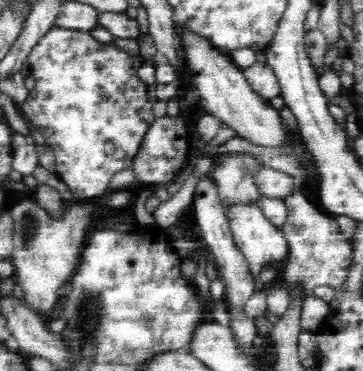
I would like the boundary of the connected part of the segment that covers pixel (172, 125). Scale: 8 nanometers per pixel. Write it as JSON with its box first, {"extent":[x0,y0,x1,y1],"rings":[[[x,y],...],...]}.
{"extent":[131,118,189,186],"rings":[[[156,118],[146,130],[135,156],[131,158],[131,168],[136,180],[142,182],[143,186],[161,184],[166,185],[183,168],[189,156],[189,131],[182,118]]]}

